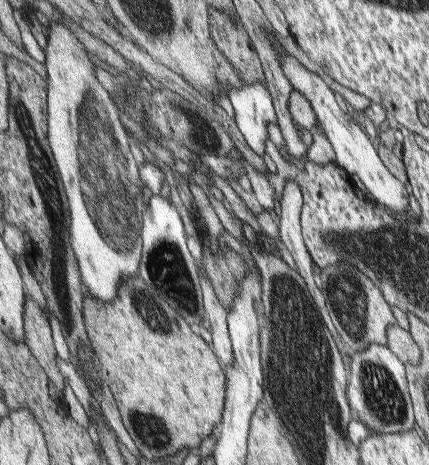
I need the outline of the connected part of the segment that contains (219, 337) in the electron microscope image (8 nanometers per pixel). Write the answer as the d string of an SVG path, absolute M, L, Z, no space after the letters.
M202 268L202 270L205 272L202 279L202 290L204 292L206 312L209 315L209 318L207 319L210 321L210 327L211 327L210 334L212 335L213 350L217 352L217 356L221 357L221 362L225 362L227 366L231 367L233 365L233 362L235 362L235 353L229 332L229 324L228 324L229 312L226 310L225 306L221 304L221 300L219 300L219 296L217 296L217 292L215 292L215 288L213 288L213 284L211 284L211 280L209 280L209 276L207 276L206 274L207 270L205 270L205 268Z

